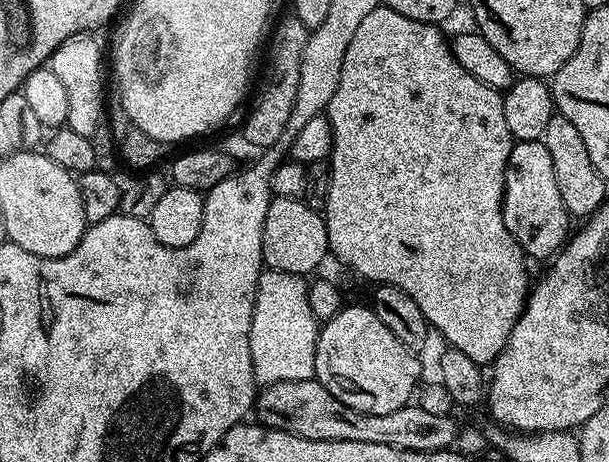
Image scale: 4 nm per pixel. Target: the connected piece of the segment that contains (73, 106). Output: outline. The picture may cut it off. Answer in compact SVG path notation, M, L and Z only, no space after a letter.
M96 32L76 33L71 39L63 39L49 58L47 65L59 75L67 91L67 119L65 125L78 135L91 138L99 123L106 116L107 78L101 74L101 41Z

